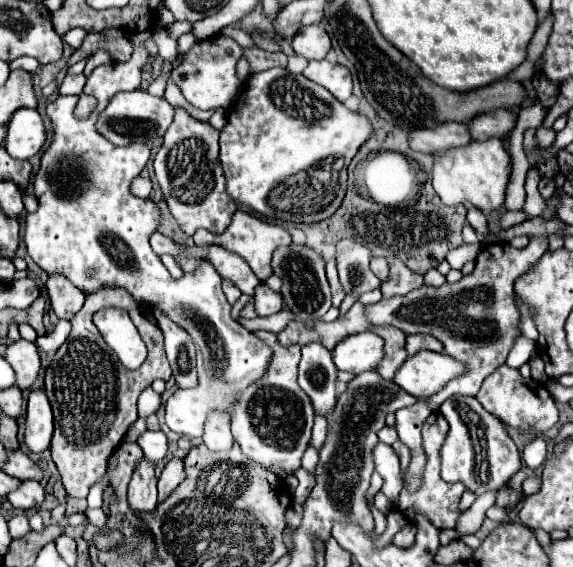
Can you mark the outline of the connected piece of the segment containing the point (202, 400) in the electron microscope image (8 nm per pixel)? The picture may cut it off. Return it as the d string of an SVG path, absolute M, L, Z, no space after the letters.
M140 32L134 34L130 40L134 42L134 54L128 62L116 62L110 60L102 66L98 66L86 86L84 94L92 94L98 102L94 112L80 120L74 116L74 108L78 104L78 96L58 96L54 102L46 102L46 114L52 122L52 144L48 150L42 154L40 160L40 170L34 178L34 196L38 200L38 210L32 216L24 218L24 244L30 254L30 258L48 274L50 272L60 272L68 276L74 286L78 286L82 292L92 292L98 286L110 284L110 286L120 286L126 288L136 302L140 304L156 304L164 314L180 324L194 340L196 352L198 352L198 386L190 390L176 390L168 402L166 402L166 424L172 432L190 436L190 438L202 438L204 434L204 424L208 418L208 412L218 410L228 416L232 416L232 410L236 406L238 394L246 390L250 384L260 380L272 360L272 348L260 340L254 332L246 330L242 324L238 324L230 310L232 306L228 304L224 292L222 292L222 278L214 270L214 266L202 264L194 274L184 274L180 280L174 280L162 260L152 252L148 238L156 230L160 222L160 210L156 208L154 202L136 198L130 192L132 180L144 170L148 158L150 158L150 148L146 144L128 144L124 148L110 144L104 136L100 136L94 128L96 116L100 110L106 108L108 100L122 90L136 90L140 86L140 70L144 64L150 60L148 52L142 48L142 42L150 38L152 32Z

